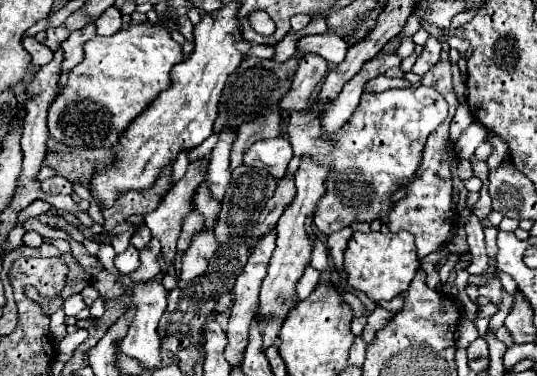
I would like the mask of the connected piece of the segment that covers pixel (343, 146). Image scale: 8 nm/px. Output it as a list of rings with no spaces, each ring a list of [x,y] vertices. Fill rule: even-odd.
[[[424,85],[410,87],[410,89],[388,89],[384,93],[364,93],[352,119],[332,137],[324,137],[326,133],[322,133],[320,118],[311,111],[292,111],[288,121],[288,135],[290,135],[294,155],[298,155],[298,149],[306,149],[308,155],[314,157],[314,161],[332,167],[326,181],[326,195],[320,199],[316,207],[314,225],[322,233],[330,235],[354,221],[372,221],[376,217],[384,217],[388,213],[388,193],[392,195],[396,189],[400,189],[404,181],[408,181],[408,177],[416,173],[426,137],[444,119],[446,119],[444,97],[440,97],[436,89]]]

